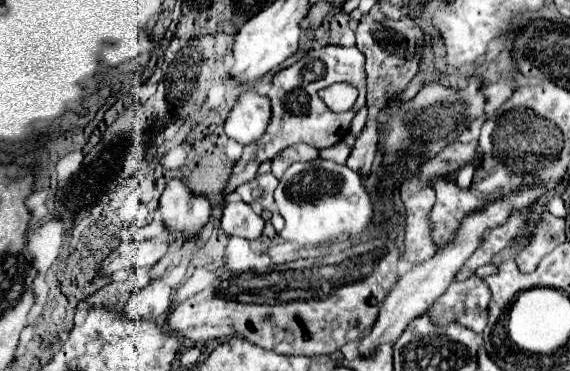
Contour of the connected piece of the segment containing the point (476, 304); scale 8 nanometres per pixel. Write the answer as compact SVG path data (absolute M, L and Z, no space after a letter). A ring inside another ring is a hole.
M470 277L466 281L452 281L444 295L428 309L434 323L456 321L476 333L482 333L488 317L490 289L482 279Z

